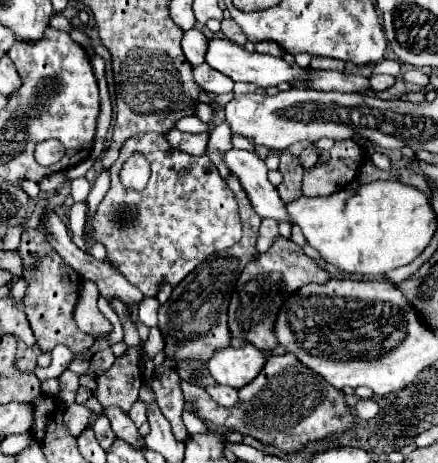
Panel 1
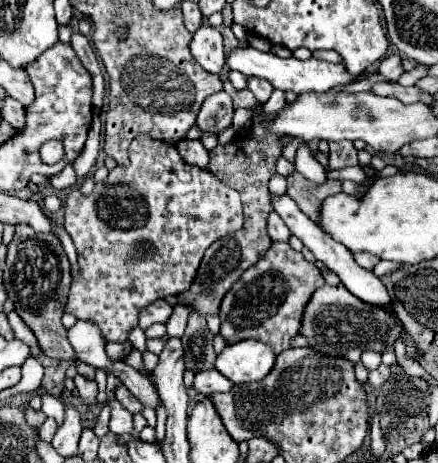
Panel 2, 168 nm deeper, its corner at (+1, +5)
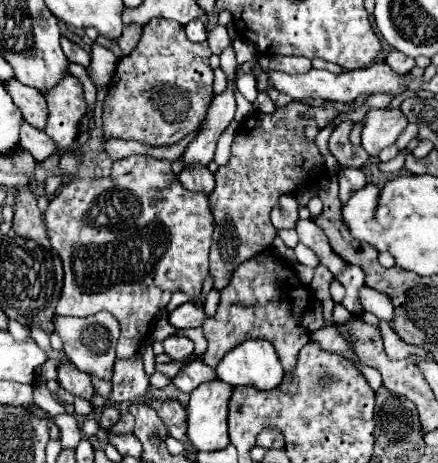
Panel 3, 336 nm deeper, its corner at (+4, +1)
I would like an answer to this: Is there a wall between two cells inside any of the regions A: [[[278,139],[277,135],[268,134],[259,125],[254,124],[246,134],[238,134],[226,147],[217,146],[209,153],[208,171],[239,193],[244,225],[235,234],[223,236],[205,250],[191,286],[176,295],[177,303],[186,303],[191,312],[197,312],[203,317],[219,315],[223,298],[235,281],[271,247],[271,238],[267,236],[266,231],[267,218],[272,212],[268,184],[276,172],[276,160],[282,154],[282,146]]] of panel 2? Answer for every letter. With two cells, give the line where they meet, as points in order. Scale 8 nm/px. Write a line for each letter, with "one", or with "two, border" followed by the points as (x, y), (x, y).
A: one

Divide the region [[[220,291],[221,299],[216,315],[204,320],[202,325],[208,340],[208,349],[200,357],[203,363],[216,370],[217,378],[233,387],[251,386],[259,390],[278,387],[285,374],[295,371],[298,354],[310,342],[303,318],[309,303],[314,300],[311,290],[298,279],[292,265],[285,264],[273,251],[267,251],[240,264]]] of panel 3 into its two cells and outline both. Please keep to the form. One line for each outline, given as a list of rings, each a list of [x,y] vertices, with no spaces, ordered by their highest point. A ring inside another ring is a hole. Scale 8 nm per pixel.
[[[273,251],[263,252],[240,264],[220,291],[216,315],[204,320],[202,325],[208,340],[208,349],[200,357],[203,363],[216,369],[224,355],[240,343],[249,339],[268,339],[274,344],[285,374],[294,372],[298,354],[310,342],[303,318],[314,298],[308,286],[298,279],[292,265],[285,264]]]
[[[249,339],[224,355],[216,376],[233,387],[251,386],[271,390],[282,384],[284,368],[268,339]]]

